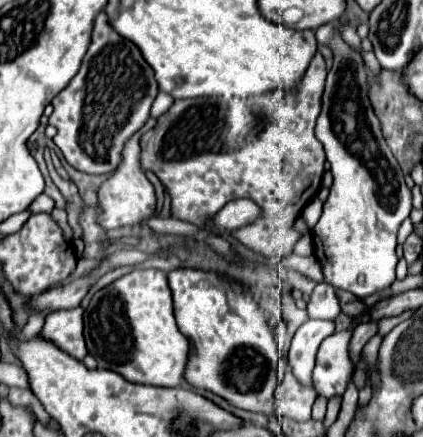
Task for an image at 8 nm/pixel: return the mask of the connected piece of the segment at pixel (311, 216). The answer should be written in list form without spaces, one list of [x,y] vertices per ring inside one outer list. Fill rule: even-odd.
[[[315,197],[315,199],[311,199],[311,203],[307,203],[305,205],[305,209],[301,211],[301,217],[307,221],[307,225],[309,225],[309,229],[319,221],[319,215],[321,215],[321,207],[323,207],[323,203]]]

